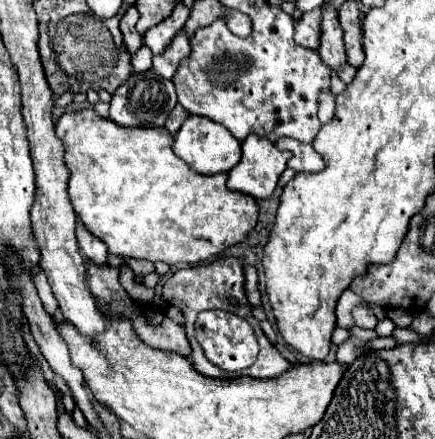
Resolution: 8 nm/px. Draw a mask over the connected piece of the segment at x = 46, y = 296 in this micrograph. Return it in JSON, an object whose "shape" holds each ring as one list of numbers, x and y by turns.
{"shape":[[40,269,38,270,38,272,32,272,31,278,37,289,38,295,43,303,45,310,49,314,55,316,58,312,59,306,52,293,50,285,47,282,46,275,42,271,42,269]]}

